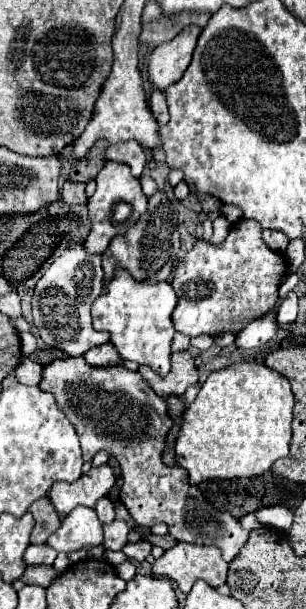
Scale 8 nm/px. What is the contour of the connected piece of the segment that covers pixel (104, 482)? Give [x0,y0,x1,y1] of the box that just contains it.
[48,465,116,515]

